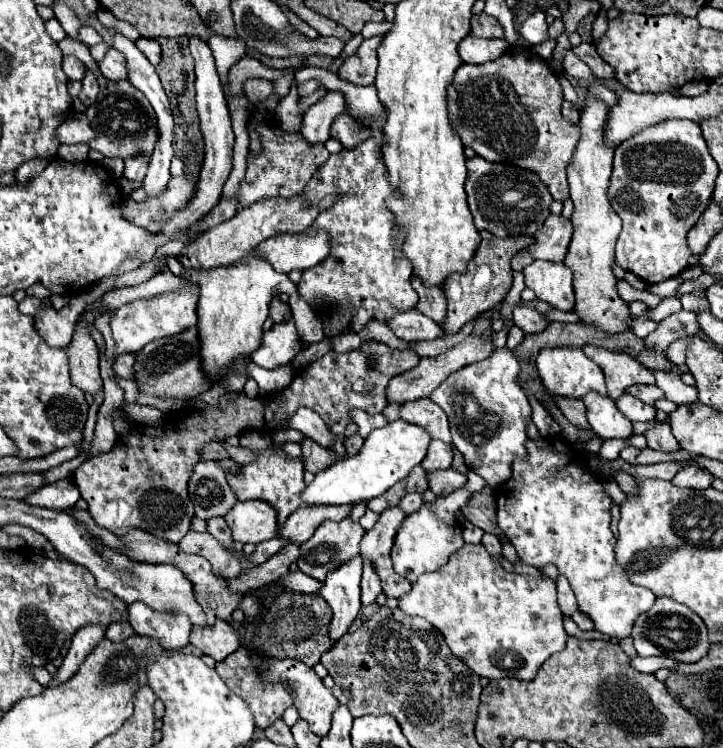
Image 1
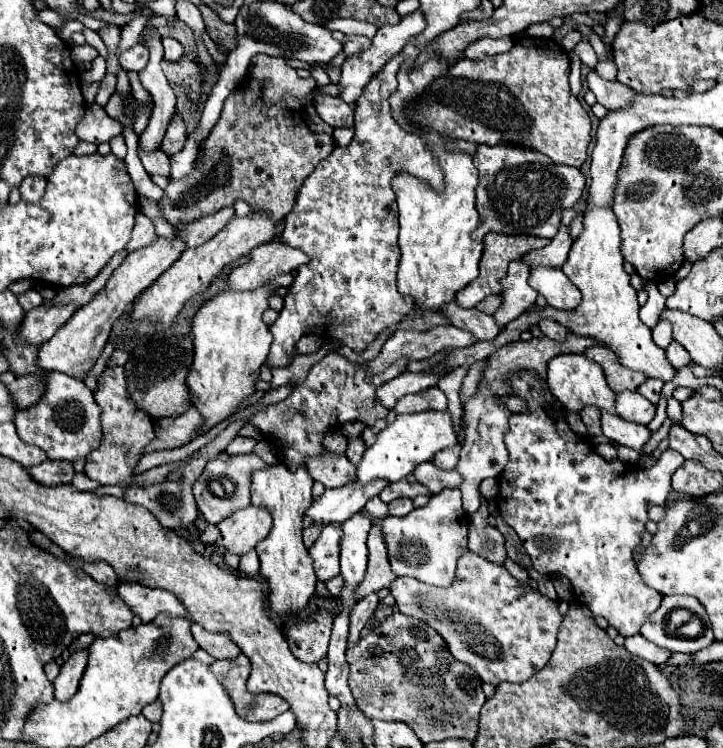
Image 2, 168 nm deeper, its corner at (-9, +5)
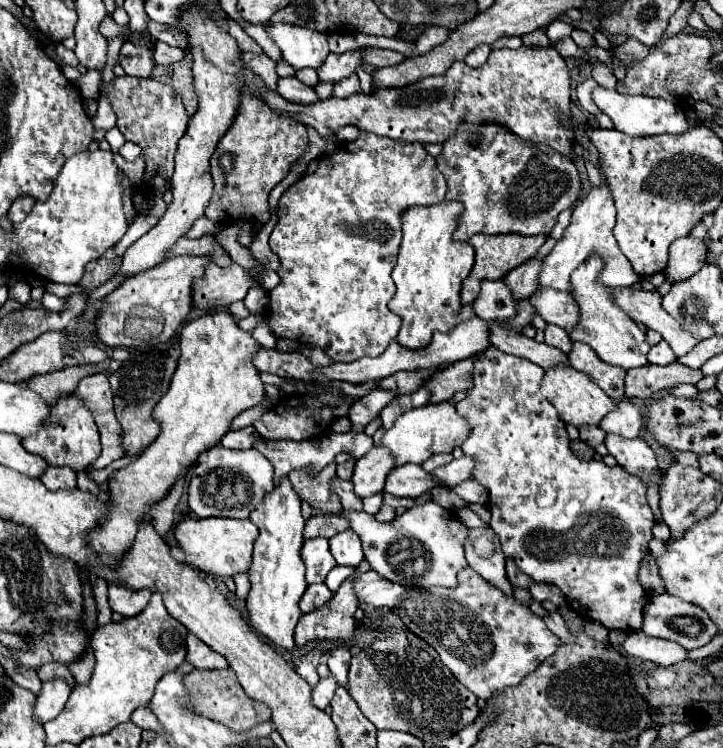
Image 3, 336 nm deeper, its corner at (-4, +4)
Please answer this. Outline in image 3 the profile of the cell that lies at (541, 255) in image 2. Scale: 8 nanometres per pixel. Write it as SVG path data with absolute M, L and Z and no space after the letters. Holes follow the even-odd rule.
M530 259L518 267L514 267L504 279L514 289L514 295L518 299L528 299L536 289L538 289L538 275L542 271L542 261L540 259Z

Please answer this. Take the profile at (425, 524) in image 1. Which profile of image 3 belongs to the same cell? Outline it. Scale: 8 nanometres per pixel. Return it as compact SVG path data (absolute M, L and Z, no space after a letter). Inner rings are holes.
M434 501L416 505L390 523L380 523L366 511L344 513L342 509L336 515L342 515L350 523L350 529L360 535L364 557L368 559L370 567L388 581L418 587L454 587L458 571L466 567L462 545L468 529L460 519L456 519L458 515L454 511L444 509Z

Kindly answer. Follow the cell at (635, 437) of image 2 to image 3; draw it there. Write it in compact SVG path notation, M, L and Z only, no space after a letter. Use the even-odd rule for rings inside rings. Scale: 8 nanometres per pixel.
M608 433L604 445L606 445L608 453L616 457L618 465L624 467L628 473L642 477L642 481L646 481L646 485L656 481L656 477L652 475L652 471L658 469L656 457L644 439L640 439L640 437L626 439L616 433Z

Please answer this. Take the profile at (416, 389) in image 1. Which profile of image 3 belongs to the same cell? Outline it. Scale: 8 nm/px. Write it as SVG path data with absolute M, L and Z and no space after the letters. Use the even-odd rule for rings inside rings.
M372 389L368 395L360 397L352 407L350 407L350 421L352 421L352 431L360 433L364 431L364 425L368 425L374 417L380 415L380 411L396 397L394 391L388 389Z

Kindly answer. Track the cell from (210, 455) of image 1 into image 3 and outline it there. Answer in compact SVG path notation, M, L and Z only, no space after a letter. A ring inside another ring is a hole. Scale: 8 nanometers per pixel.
M244 427L244 429L238 429L238 431L228 431L224 437L222 437L222 447L226 449L250 449L258 439L258 433L254 427Z

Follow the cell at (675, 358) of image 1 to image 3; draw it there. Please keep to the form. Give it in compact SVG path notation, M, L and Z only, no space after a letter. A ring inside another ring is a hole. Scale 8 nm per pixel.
M660 341L658 345L654 345L648 353L648 361L654 365L670 365L674 363L678 357L674 355L674 351L670 349L670 345L666 341Z

